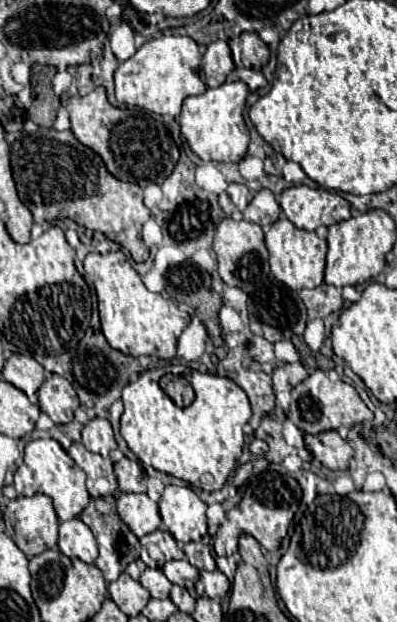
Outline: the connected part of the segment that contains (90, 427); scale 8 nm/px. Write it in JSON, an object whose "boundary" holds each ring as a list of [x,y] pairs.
{"boundary":[[[105,418],[89,420],[81,434],[83,434],[83,446],[89,452],[101,454],[103,458],[107,458],[109,452],[117,448],[117,442],[113,438],[113,428],[111,428],[109,420],[105,420]]]}

